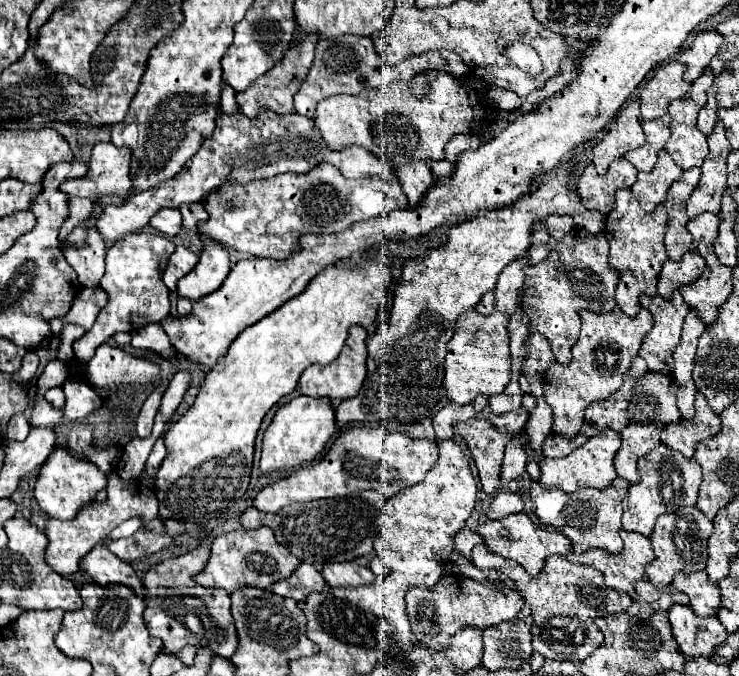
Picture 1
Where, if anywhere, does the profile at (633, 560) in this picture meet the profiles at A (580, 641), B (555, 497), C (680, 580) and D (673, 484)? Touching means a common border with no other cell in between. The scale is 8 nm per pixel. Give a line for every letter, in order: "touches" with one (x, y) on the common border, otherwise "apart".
A: touches (602, 575)
B: touches (603, 549)
C: apart
D: touches (635, 531)

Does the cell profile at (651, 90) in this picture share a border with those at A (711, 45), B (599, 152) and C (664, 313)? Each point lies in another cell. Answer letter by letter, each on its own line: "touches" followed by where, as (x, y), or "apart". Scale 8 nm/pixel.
A: touches (685, 70)
B: touches (640, 108)
C: apart

